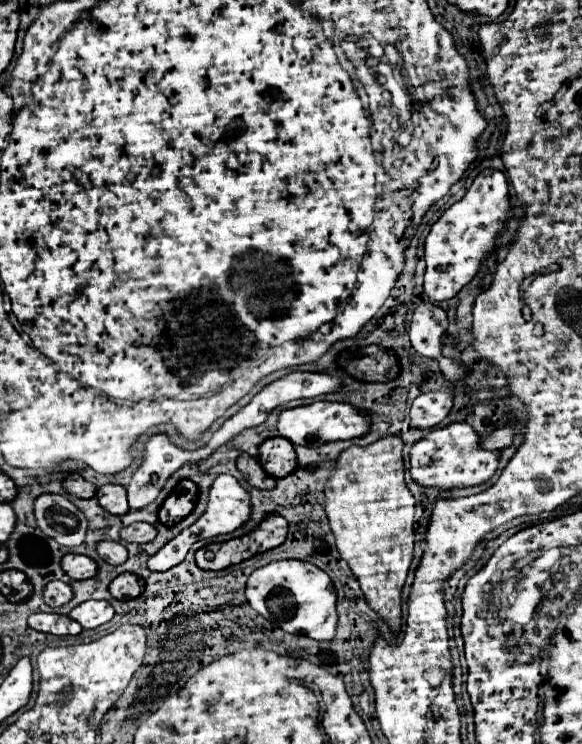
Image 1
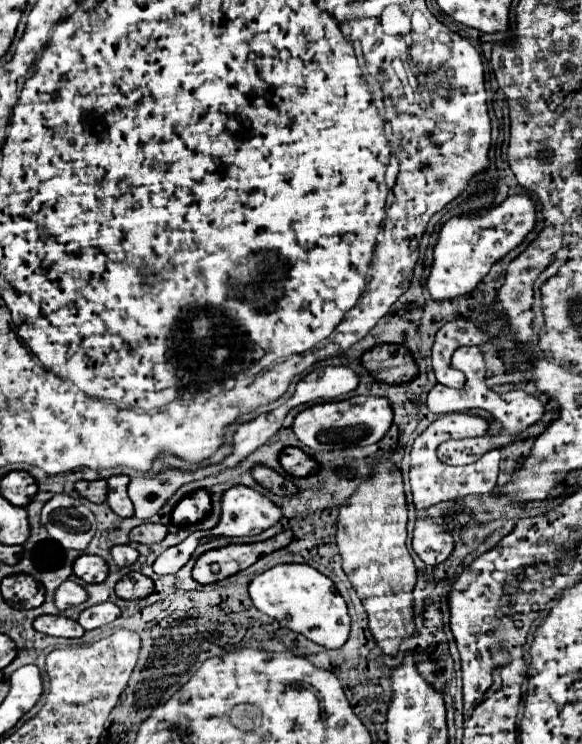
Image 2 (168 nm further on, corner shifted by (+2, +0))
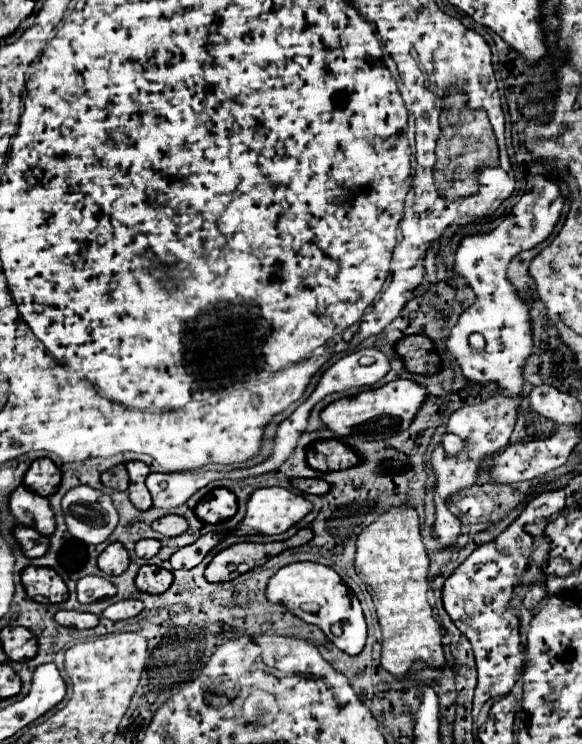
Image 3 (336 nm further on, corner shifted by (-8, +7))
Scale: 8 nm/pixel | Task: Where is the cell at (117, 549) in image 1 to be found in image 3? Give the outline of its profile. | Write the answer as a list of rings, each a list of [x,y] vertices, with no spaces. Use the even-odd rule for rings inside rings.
[[[146,538],[146,540],[140,540],[140,542],[136,544],[136,554],[138,554],[140,558],[152,558],[152,556],[156,556],[156,554],[158,554],[158,550],[160,550],[160,548],[162,548],[160,540]]]

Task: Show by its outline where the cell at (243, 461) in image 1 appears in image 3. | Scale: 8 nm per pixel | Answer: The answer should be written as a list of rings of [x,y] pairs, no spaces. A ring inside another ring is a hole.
[[[298,478],[292,480],[292,486],[304,494],[326,494],[330,490],[330,484],[322,478]]]

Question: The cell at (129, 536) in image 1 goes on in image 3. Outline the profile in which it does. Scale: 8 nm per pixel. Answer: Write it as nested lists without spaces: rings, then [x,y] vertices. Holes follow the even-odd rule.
[[[164,516],[164,518],[158,518],[152,524],[152,528],[156,532],[162,532],[164,536],[180,536],[188,530],[188,522],[182,516]]]

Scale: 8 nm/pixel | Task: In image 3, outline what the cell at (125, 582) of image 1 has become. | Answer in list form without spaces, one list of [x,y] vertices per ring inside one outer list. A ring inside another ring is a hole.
[[[142,566],[136,576],[136,586],[140,592],[148,594],[162,594],[172,584],[172,572],[160,566]]]

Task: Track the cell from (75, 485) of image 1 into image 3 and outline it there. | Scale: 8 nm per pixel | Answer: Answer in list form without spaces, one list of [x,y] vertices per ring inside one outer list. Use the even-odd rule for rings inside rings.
[[[118,464],[102,474],[102,484],[114,490],[126,490],[130,486],[130,478],[126,472],[126,464]]]

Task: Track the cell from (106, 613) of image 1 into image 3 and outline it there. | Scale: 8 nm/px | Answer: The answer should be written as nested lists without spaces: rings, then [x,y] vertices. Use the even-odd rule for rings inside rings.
[[[122,600],[104,610],[104,616],[108,620],[128,620],[138,616],[144,610],[144,604],[140,600]]]

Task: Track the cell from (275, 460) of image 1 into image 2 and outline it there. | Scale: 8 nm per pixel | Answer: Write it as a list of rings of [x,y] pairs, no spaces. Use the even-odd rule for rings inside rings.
[[[296,447],[282,449],[278,461],[290,477],[306,477],[316,471],[316,461],[310,455],[306,455],[302,449],[296,449]]]

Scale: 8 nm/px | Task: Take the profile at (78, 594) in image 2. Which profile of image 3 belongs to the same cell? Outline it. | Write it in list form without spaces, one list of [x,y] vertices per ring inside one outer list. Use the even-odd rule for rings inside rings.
[[[84,576],[78,580],[78,600],[82,604],[86,602],[98,602],[102,598],[116,596],[116,586],[108,578],[100,576]]]

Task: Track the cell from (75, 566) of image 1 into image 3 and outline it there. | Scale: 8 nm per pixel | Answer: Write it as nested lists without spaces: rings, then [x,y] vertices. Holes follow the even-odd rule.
[[[120,542],[110,544],[98,558],[98,568],[104,574],[122,574],[128,568],[128,564],[130,564],[128,550]]]

